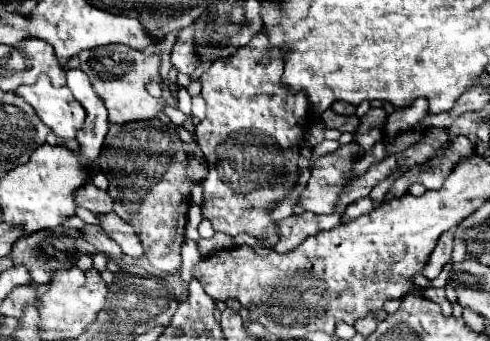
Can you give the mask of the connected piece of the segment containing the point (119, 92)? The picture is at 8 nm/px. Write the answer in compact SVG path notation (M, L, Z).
M108 44L92 50L84 50L76 54L68 64L62 66L62 70L80 68L88 74L94 92L102 98L106 110L108 110L108 122L110 124L126 124L126 122L138 122L138 120L150 120L160 112L160 106L164 106L164 98L154 98L146 92L146 82L158 80L158 66L160 56L146 56L138 50L132 50L128 46L120 44Z

